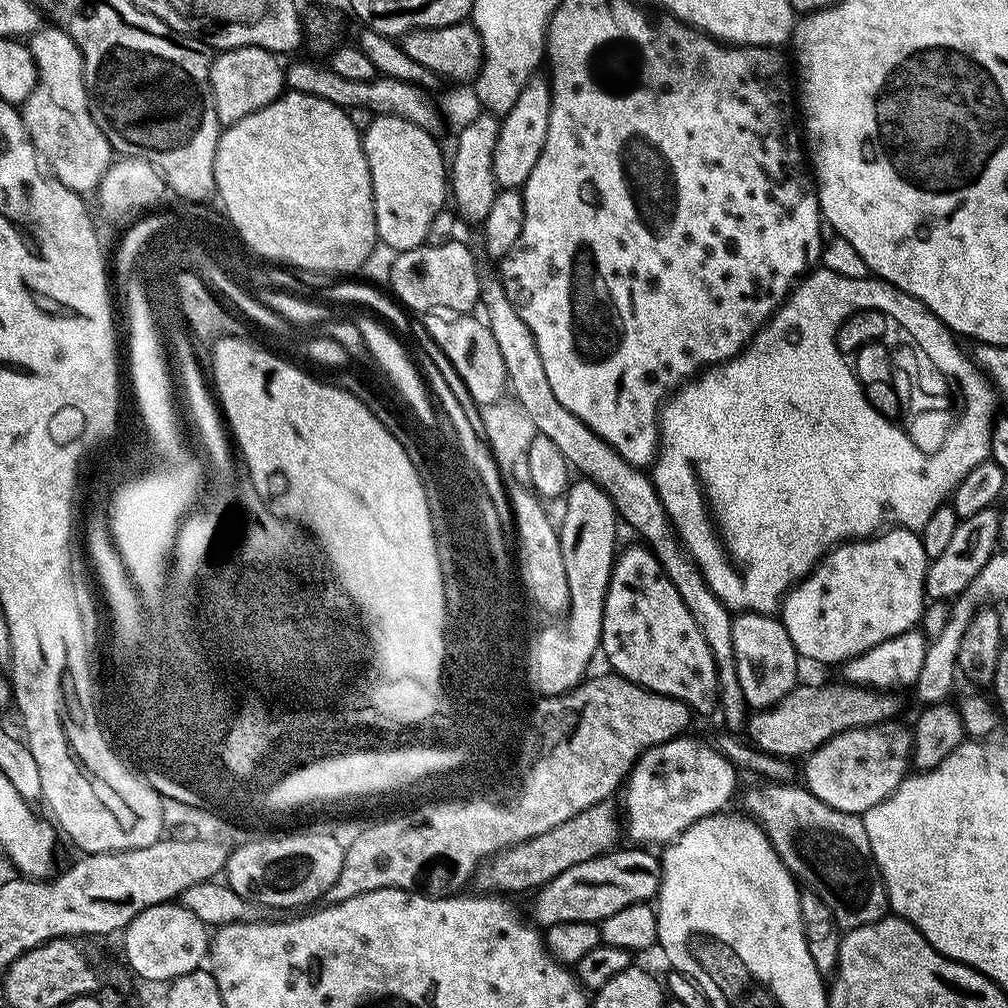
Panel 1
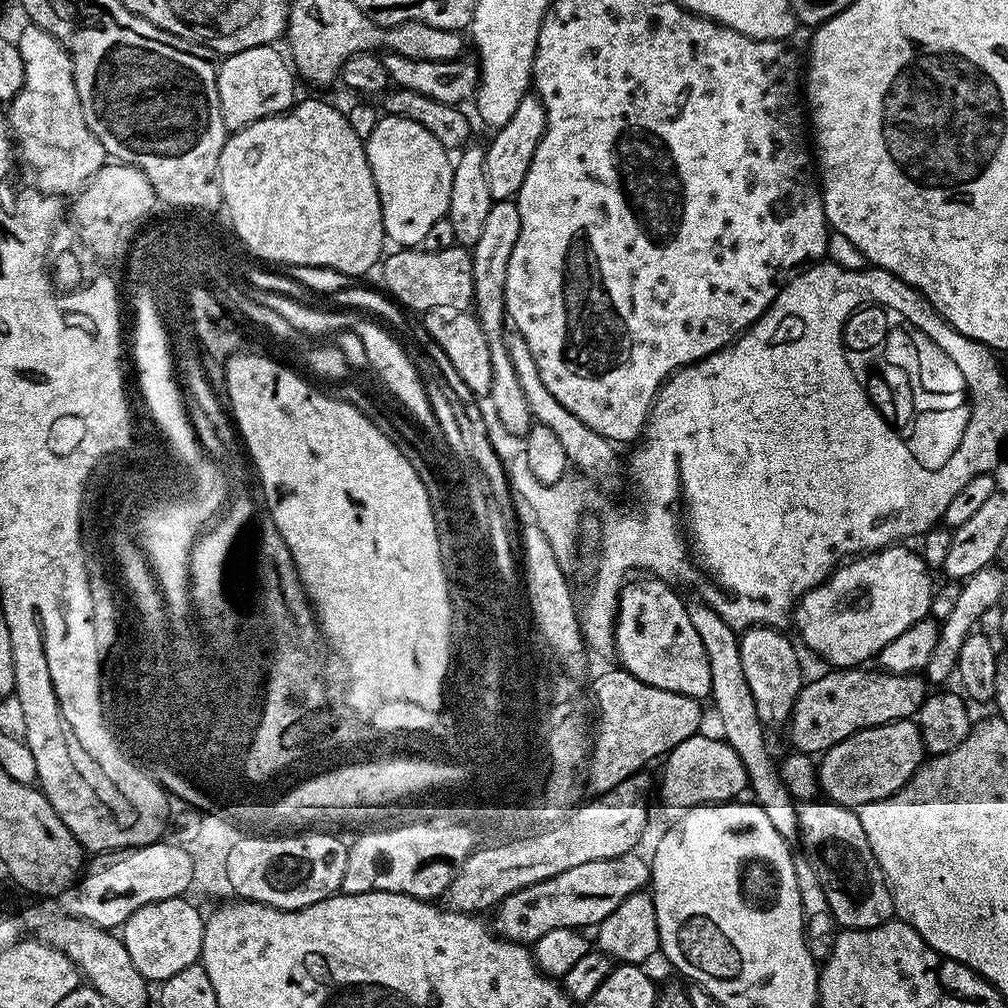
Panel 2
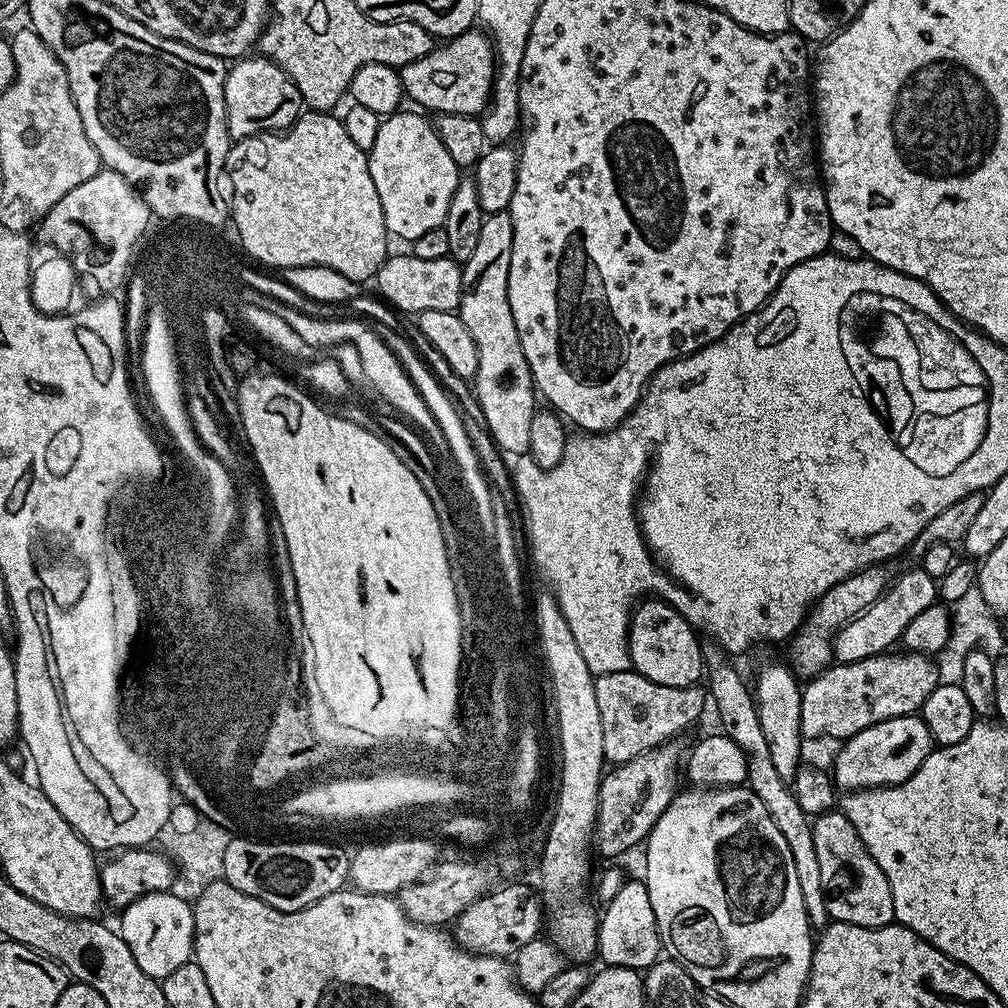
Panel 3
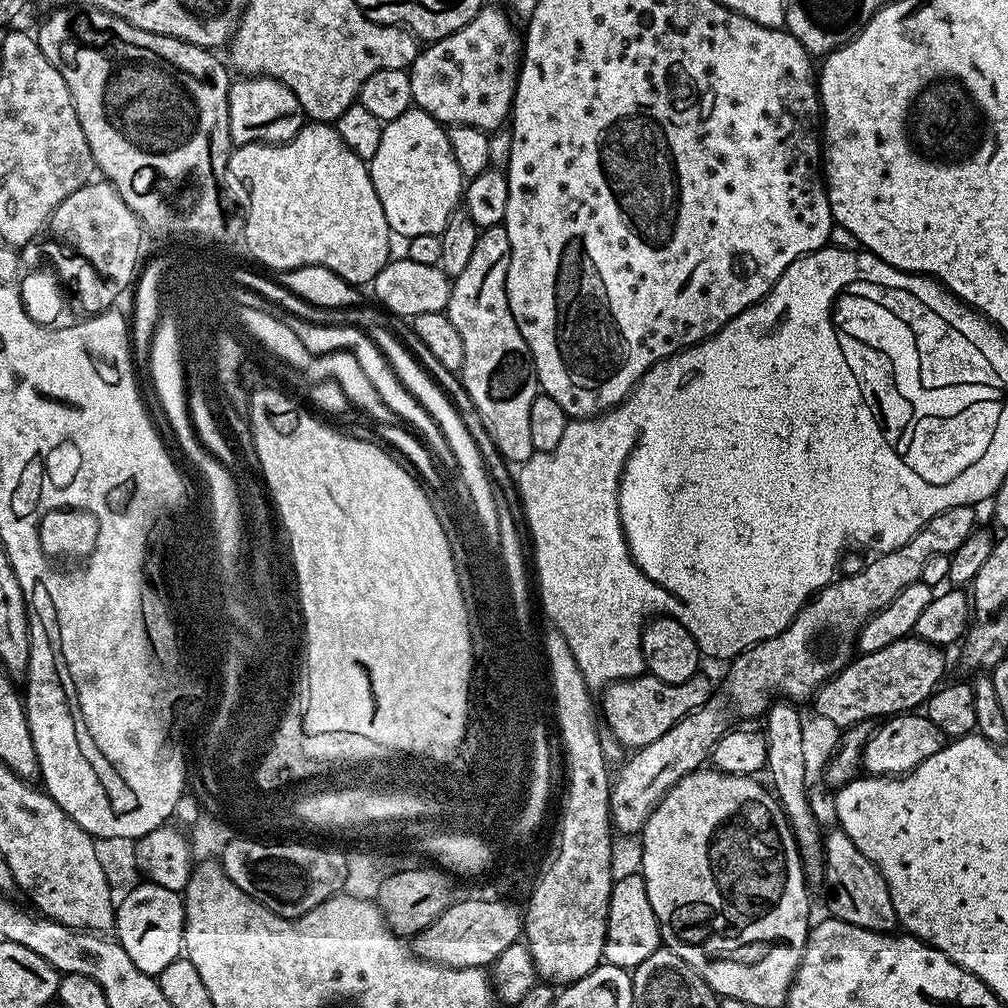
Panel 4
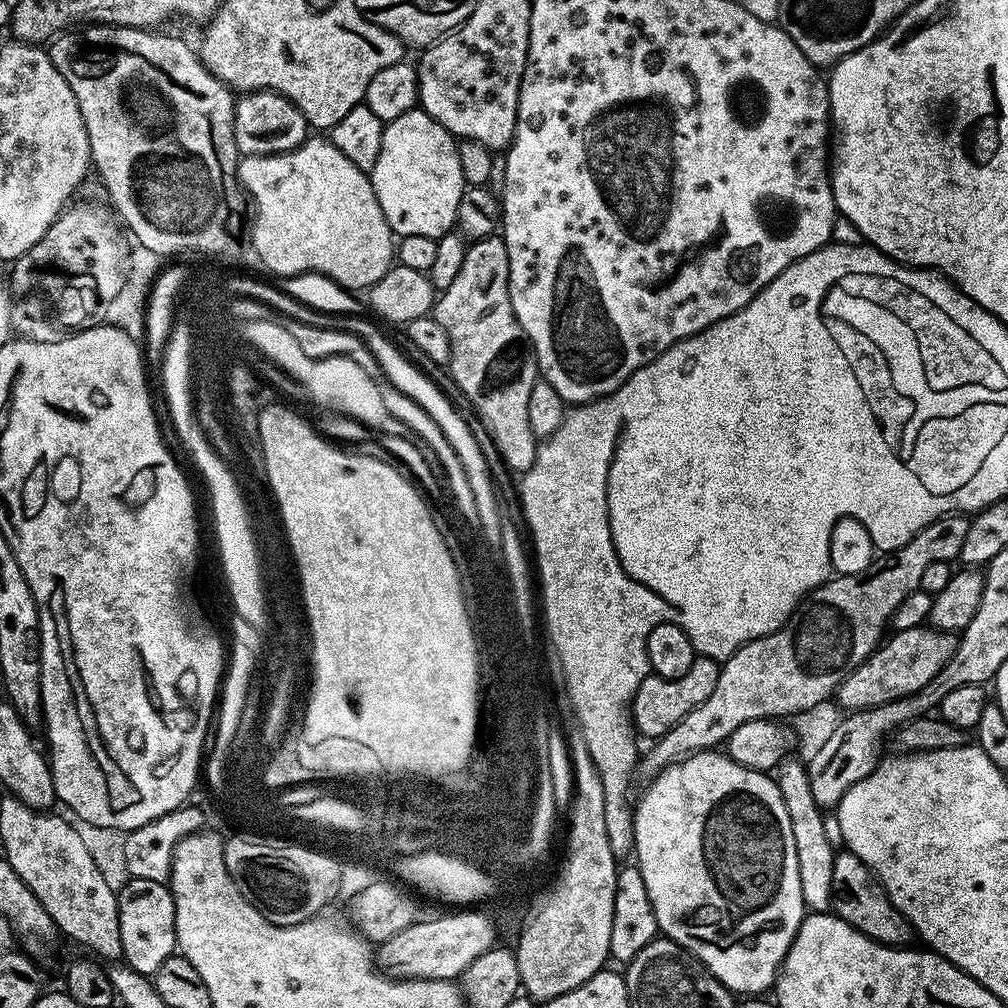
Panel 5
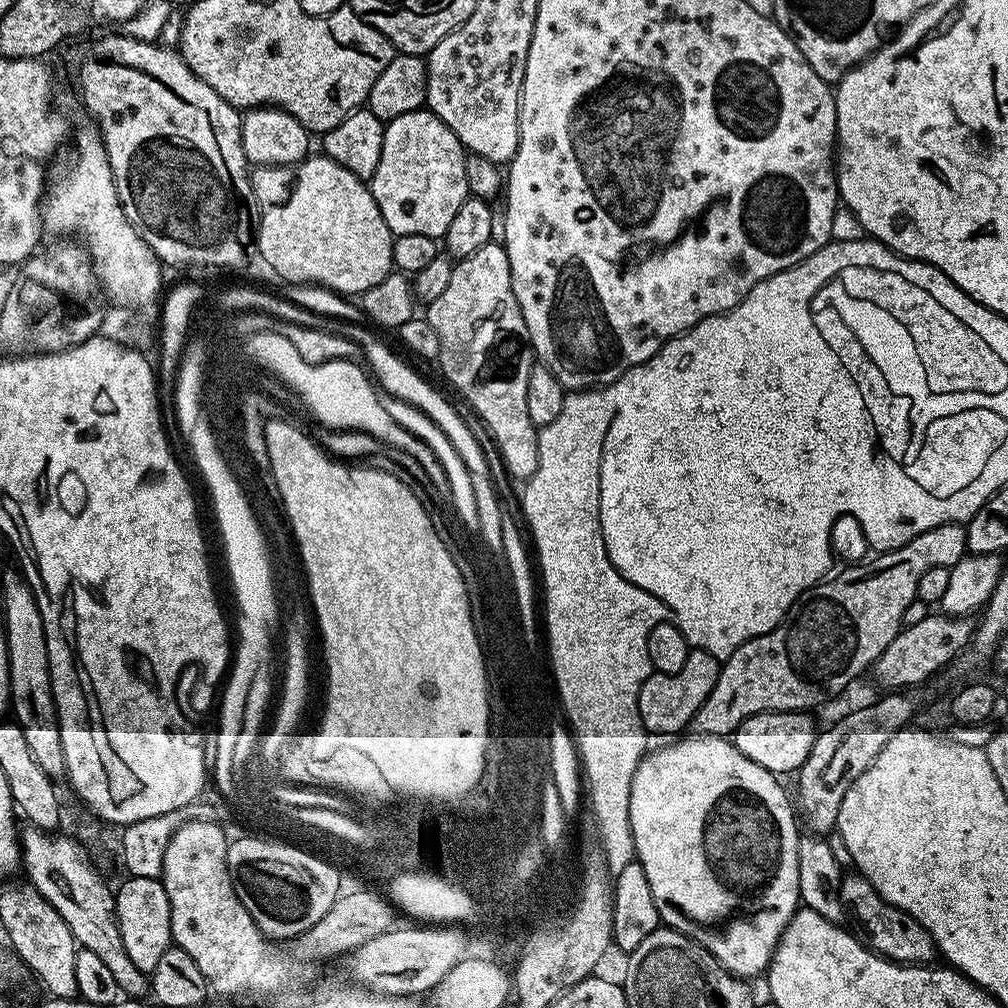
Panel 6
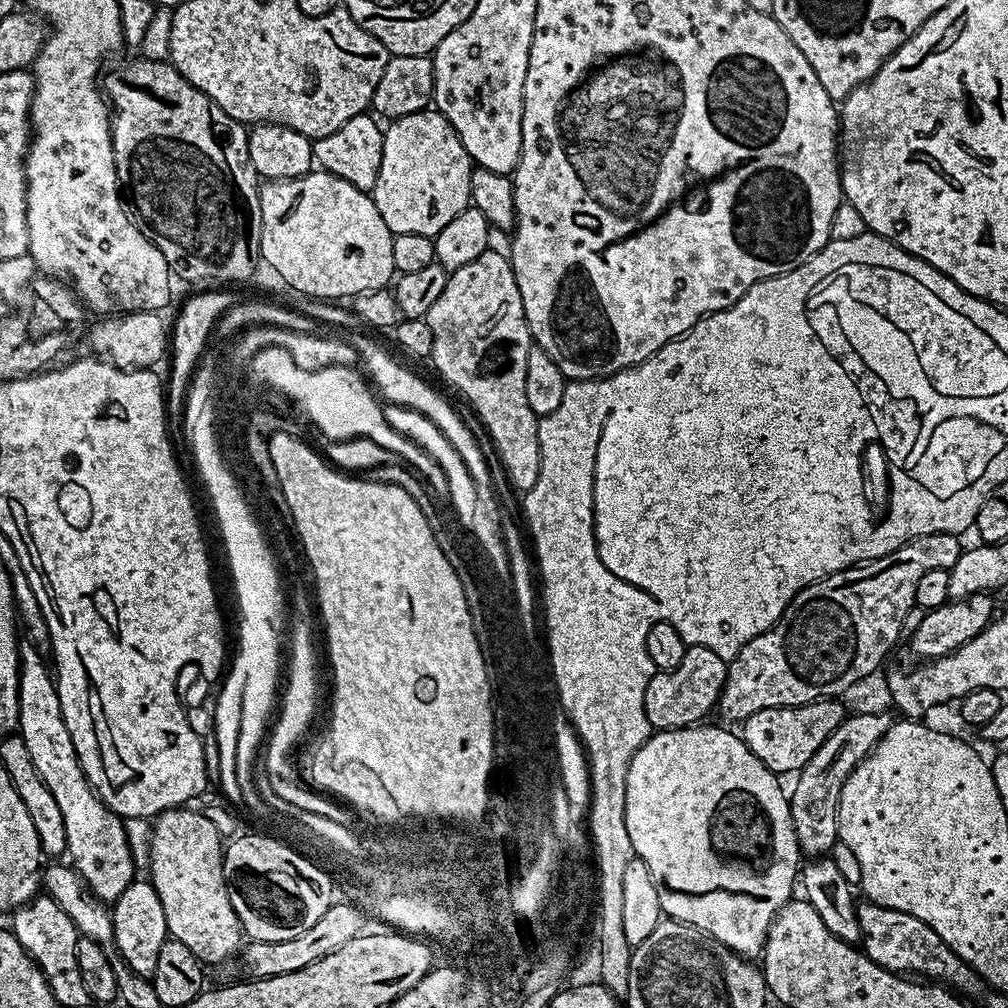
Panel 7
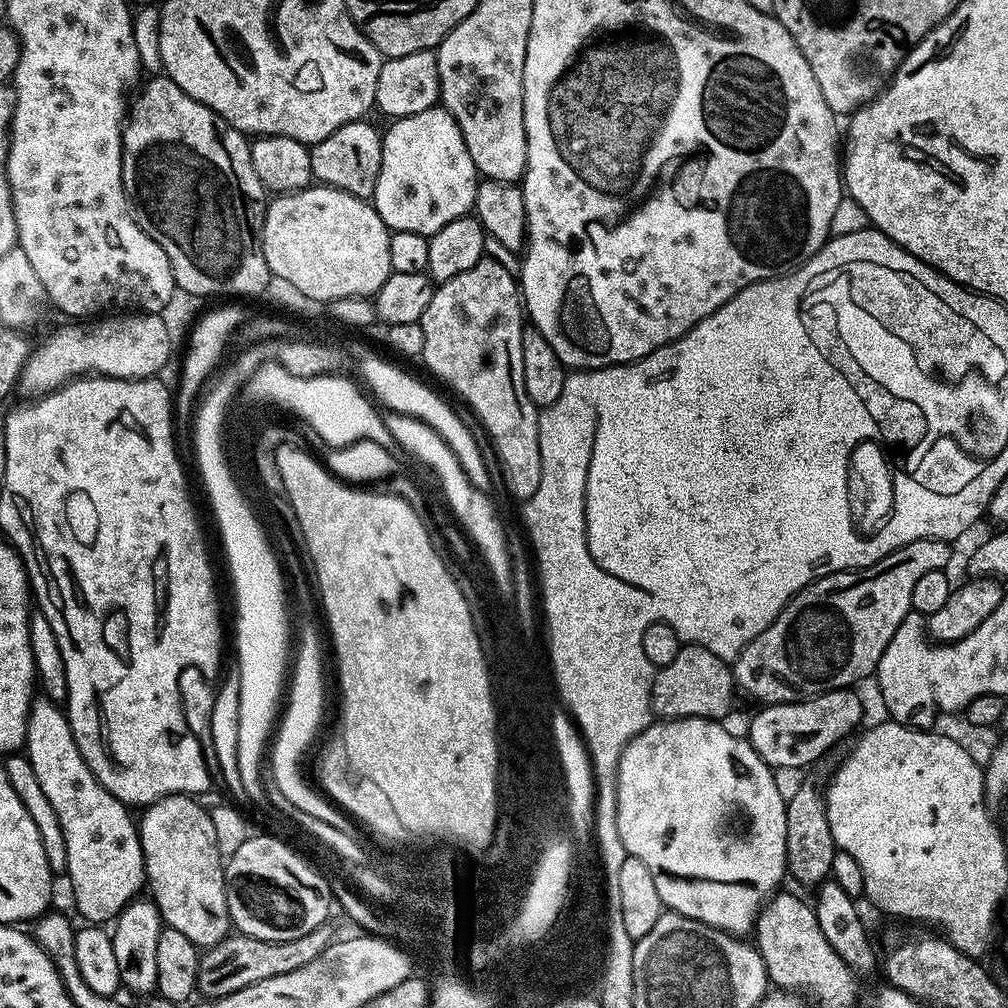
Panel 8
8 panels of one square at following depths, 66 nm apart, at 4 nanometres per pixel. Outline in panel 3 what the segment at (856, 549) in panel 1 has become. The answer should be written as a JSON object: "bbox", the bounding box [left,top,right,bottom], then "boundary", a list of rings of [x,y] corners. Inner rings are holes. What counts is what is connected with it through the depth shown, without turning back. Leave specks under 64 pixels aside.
{"bbox":[834,567,937,664],"boundary":[[[923,567],[912,568],[909,572],[902,573],[897,580],[895,577],[884,589],[883,594],[862,615],[852,619],[837,634],[834,645],[835,659],[839,663],[849,664],[887,653],[893,647],[891,644],[895,640],[897,643],[903,637],[906,626],[910,626],[910,622],[914,622],[914,618],[922,614],[922,610],[937,603],[937,600],[937,581],[930,574],[926,574]]]}

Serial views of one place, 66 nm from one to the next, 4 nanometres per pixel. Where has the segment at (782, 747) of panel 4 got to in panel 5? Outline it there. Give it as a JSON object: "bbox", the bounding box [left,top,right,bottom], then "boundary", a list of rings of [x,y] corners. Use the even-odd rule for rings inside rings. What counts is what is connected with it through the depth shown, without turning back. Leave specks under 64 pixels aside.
{"bbox":[776,757,836,912],"boundary":[[[785,757],[777,765],[776,781],[790,815],[805,907],[811,911],[825,912],[831,907],[836,852],[824,835],[824,814],[811,793],[807,765],[799,757]]]}

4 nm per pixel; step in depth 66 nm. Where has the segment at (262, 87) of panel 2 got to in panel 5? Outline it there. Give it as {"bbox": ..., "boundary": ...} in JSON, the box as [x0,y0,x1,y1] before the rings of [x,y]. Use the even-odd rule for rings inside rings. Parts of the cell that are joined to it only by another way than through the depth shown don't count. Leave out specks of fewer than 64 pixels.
{"bbox":[234,92,310,157],"boundary":[[[246,92],[236,100],[234,142],[241,157],[292,152],[310,135],[308,119],[290,98],[277,92]]]}

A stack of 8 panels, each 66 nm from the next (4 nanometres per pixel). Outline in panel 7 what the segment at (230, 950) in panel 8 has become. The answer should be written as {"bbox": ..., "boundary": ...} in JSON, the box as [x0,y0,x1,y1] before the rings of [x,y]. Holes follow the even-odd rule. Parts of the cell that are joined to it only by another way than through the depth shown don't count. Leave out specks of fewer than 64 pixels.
{"bbox":[242,902,364,978],"boundary":[[[334,902],[328,907],[326,914],[322,914],[322,918],[318,918],[318,922],[314,922],[314,926],[310,926],[310,930],[298,934],[298,938],[286,938],[286,942],[251,941],[242,952],[244,968],[248,971],[245,973],[252,978],[294,974],[294,970],[302,970],[306,966],[318,962],[318,958],[346,946],[346,942],[361,935],[363,928],[360,927],[363,926],[364,920],[360,916],[364,917],[356,904]]]}

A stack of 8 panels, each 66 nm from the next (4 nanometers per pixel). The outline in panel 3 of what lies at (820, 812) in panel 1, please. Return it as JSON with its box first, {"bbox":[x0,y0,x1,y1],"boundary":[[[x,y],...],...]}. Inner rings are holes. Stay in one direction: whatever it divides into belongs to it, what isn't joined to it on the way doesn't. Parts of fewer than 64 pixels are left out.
{"bbox":[812,810,896,928],"boundary":[[[831,810],[817,815],[812,820],[812,837],[814,838],[814,854],[818,854],[818,874],[822,874],[824,897],[828,899],[828,915],[833,921],[867,928],[881,928],[896,920],[894,914],[894,898],[890,894],[890,882],[886,874],[882,874],[882,866],[874,862],[870,850],[866,850],[866,842],[858,838],[858,830],[854,830],[854,822],[846,818],[843,811]]]}

